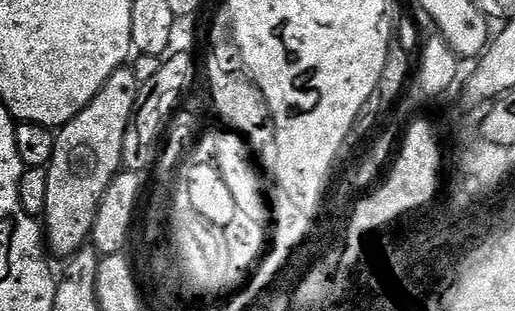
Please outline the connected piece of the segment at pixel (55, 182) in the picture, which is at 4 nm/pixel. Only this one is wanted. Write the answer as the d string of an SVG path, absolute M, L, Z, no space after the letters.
M128 65L119 67L100 92L59 128L54 157L46 168L48 188L42 216L51 254L53 251L56 255L71 257L89 242L100 198L121 170L126 154L126 129L141 90L135 70Z

